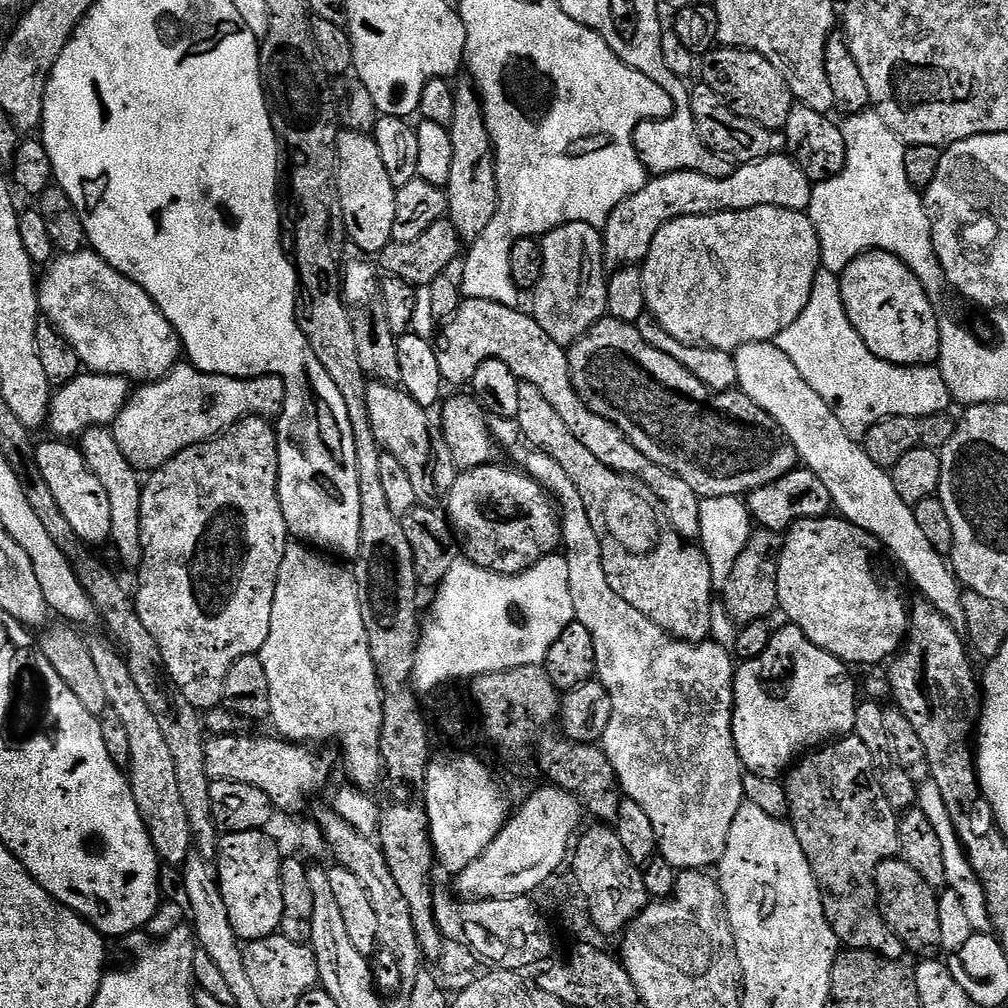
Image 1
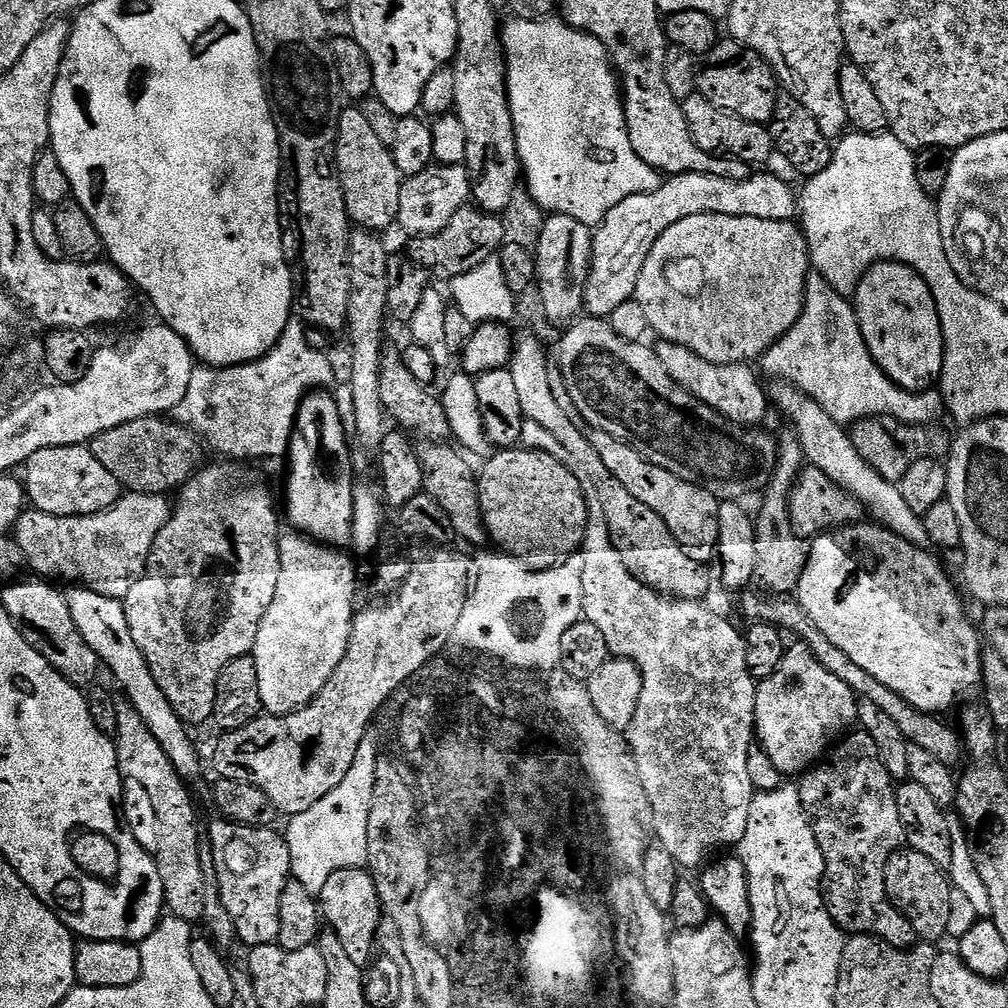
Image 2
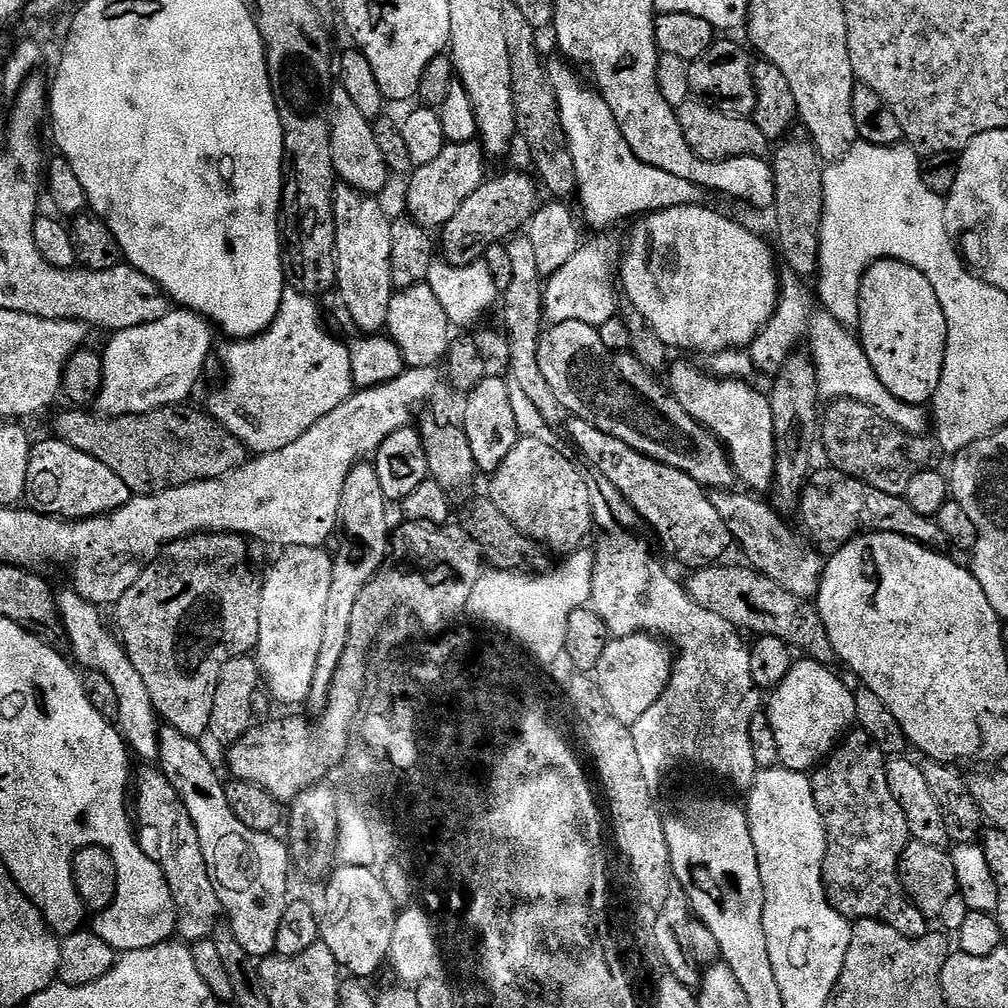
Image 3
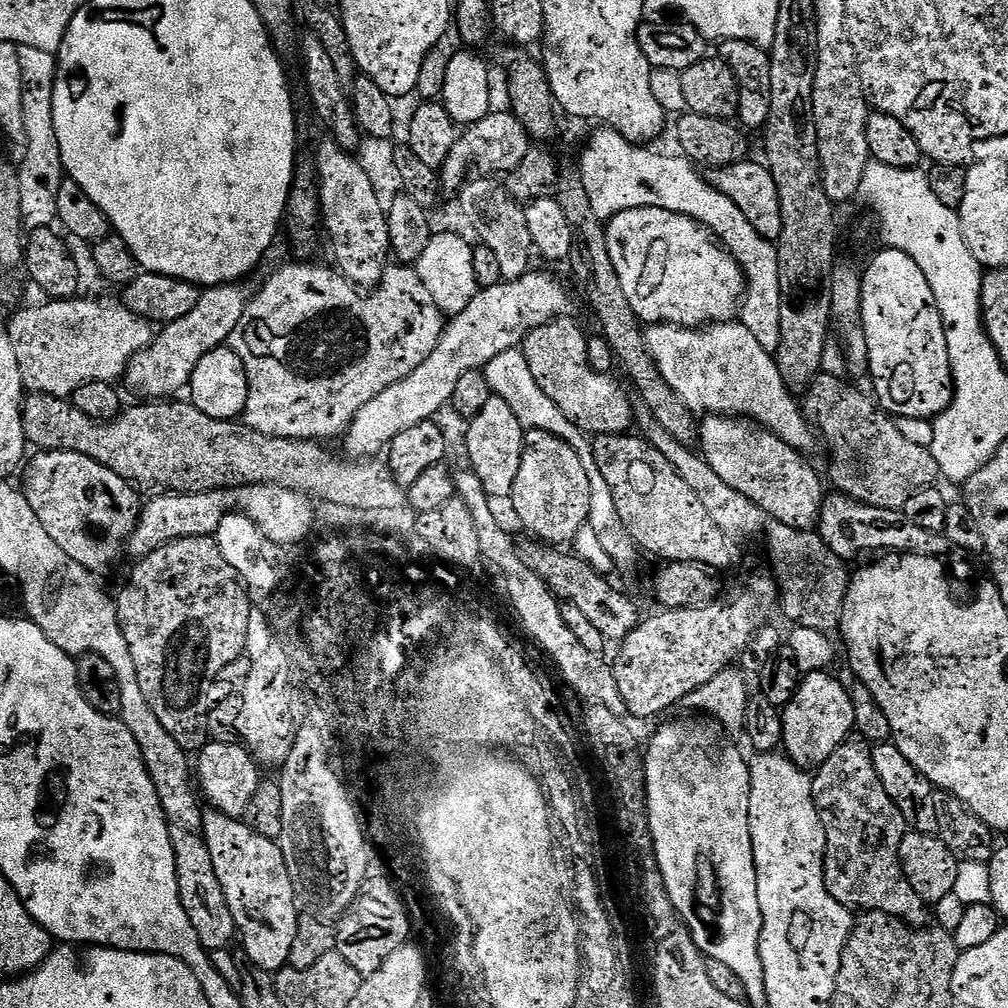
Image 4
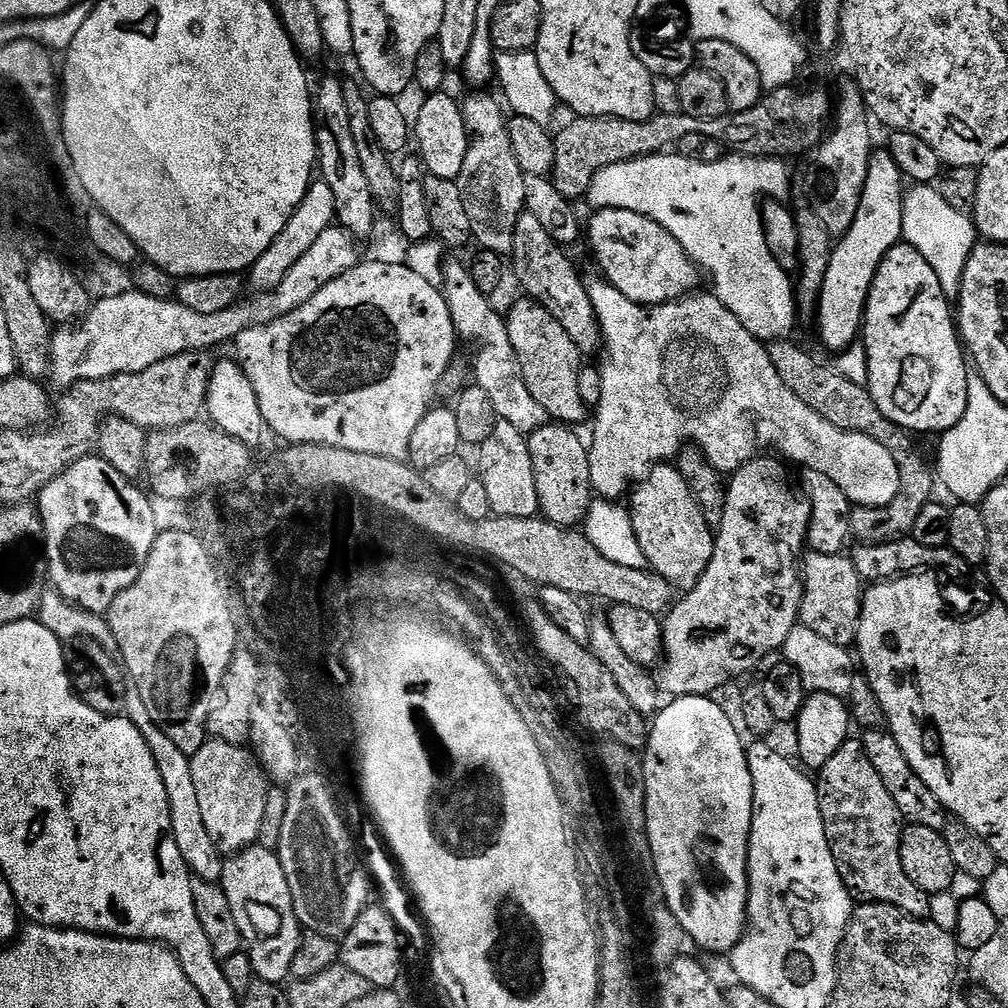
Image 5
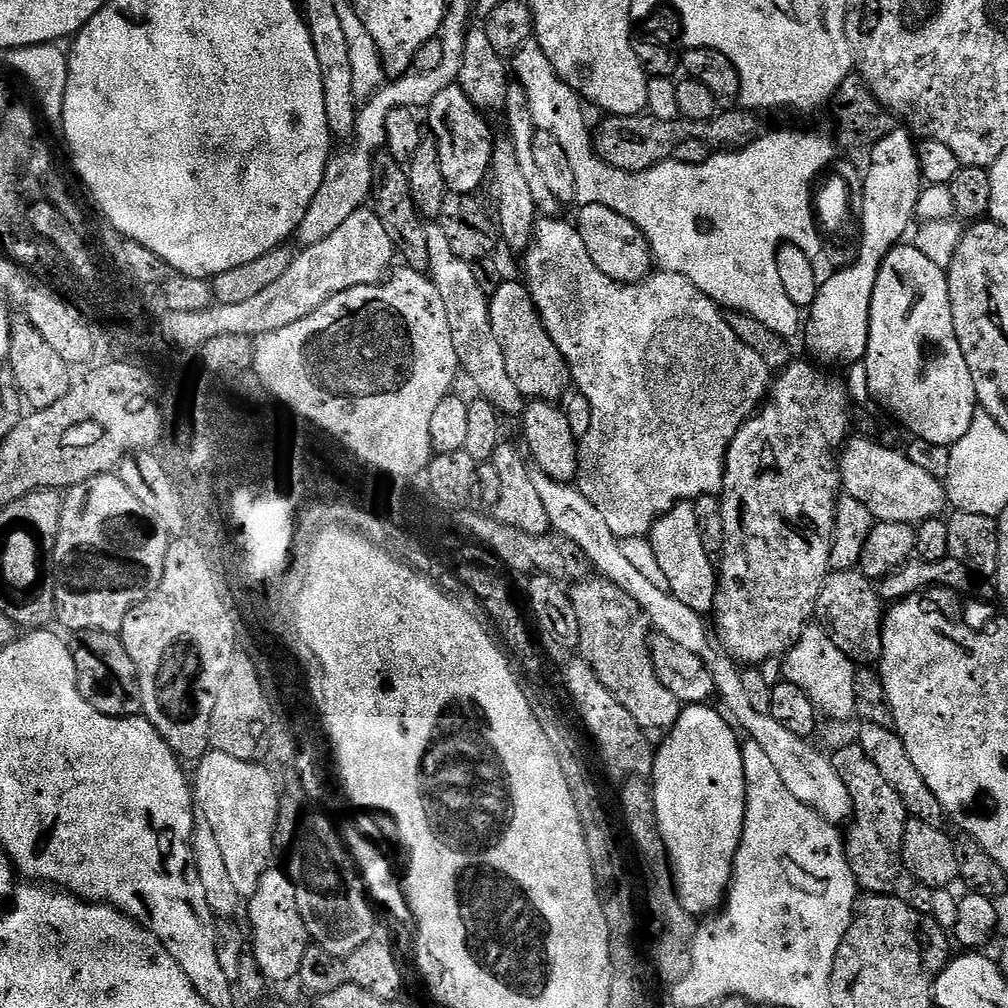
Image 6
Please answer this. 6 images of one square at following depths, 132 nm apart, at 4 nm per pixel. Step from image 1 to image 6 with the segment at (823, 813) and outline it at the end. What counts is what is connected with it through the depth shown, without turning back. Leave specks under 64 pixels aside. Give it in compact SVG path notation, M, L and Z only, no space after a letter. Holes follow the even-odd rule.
M852 742L845 748L838 749L836 753L831 753L830 759L838 778L842 778L846 786L848 797L852 799L850 823L847 825L849 828L848 832L846 828L843 842L857 889L878 896L893 896L906 902L906 906L914 910L931 913L933 889L918 882L918 878L914 878L904 864L902 838L910 817L902 806L902 798L894 794L890 782L886 782L886 778L882 778L882 773L878 771L878 766L874 766L874 762L866 758L859 743Z

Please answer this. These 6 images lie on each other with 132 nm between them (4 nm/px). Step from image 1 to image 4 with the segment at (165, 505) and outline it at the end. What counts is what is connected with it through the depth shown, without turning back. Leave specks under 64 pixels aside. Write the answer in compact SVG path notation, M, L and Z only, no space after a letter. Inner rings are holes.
M191 536L181 540L171 540L168 544L163 544L161 548L151 552L150 555L143 557L137 564L140 565L133 570L132 577L128 580L128 585L120 593L115 593L114 596L118 622L122 626L126 646L130 646L130 655L134 657L134 667L138 670L138 682L142 686L142 694L146 694L146 702L150 702L150 710L154 710L158 722L162 722L162 726L166 726L166 730L172 735L174 742L178 742L178 746L182 746L185 750L199 750L210 740L207 731L205 731L206 717L214 707L213 701L208 701L204 695L211 690L212 683L216 680L216 675L227 664L232 664L236 659L241 659L245 655L247 626L249 625L250 612L254 605L248 600L244 587L236 576L236 572L226 562L222 556L222 550L219 549L212 536Z

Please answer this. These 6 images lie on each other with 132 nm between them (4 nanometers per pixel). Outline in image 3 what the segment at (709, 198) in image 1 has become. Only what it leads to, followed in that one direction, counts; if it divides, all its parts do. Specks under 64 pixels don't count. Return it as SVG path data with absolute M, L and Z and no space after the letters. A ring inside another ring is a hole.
M596 234L593 240L585 239L580 248L544 285L543 319L549 325L562 322L586 322L599 328L617 315L618 273L622 263L622 240L612 234Z

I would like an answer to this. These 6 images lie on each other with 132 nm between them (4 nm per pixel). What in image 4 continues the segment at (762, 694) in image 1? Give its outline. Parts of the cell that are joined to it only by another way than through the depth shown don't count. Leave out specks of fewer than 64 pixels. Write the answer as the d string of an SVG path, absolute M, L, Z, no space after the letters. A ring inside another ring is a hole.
M831 671L809 672L801 679L800 688L794 698L783 708L784 743L783 751L788 759L805 770L820 768L853 735L854 702L852 693L840 680L832 677Z

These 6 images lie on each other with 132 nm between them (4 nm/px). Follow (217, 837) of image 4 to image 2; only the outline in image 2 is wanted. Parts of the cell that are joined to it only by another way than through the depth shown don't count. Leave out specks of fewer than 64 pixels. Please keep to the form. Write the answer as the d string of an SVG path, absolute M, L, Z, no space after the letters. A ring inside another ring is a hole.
M72 586L67 589L67 599L71 617L78 626L78 631L90 649L99 658L101 665L107 670L114 679L120 683L120 688L125 692L127 703L142 714L142 722L146 722L146 727L150 729L150 734L158 741L158 746L166 750L166 758L174 766L174 770L186 782L192 782L192 779L200 772L200 752L196 749L196 744L192 741L189 725L184 723L182 718L170 706L166 694L162 694L162 686L154 682L154 674L150 674L150 666L146 658L142 658L142 650L134 642L130 634L130 626L126 623L126 610L121 601L114 598L106 598L102 594L94 594L94 590ZM216 818L212 824L212 829L207 829L206 836L210 841L210 847L214 854L214 866L218 870L218 886L222 890L222 903L226 905L226 911L229 912L230 918L234 918L234 926L236 927L236 934L241 945L248 944L249 949L257 948L263 944L274 944L280 933L280 919L278 918L278 902L282 902L282 890L287 886L288 881L292 875L290 850L287 848L285 837L278 831L271 832L271 827L268 826L253 826L251 824L234 824L230 820L223 818Z

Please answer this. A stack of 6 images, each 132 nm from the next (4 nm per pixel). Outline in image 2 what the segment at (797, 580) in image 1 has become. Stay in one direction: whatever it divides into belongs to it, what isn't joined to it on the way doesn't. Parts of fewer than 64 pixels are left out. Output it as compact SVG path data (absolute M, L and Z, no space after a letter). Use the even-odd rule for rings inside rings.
M861 522L830 532L823 532L821 536L815 537L811 541L807 553L808 561L796 587L795 599L802 606L802 610L806 610L810 622L814 622L814 626L818 626L818 630L822 630L822 634L826 634L826 638L830 638L830 642L834 642L834 646L838 646L838 650L844 651L850 658L850 662L862 666L862 670L866 670L866 674L874 674L874 678L878 678L878 682L882 682L882 686L890 686L890 690L894 690L894 694L906 698L906 702L910 702L910 706L933 714L945 714L944 712L951 710L955 700L962 699L971 688L979 689L981 687L982 654L985 651L982 647L981 633L978 631L977 625L976 628L972 625L972 620L968 617L968 612L964 609L964 604L960 601L960 596L956 593L951 578L944 573L943 566L931 556L931 551L914 547L901 536L894 535L889 528L875 522Z

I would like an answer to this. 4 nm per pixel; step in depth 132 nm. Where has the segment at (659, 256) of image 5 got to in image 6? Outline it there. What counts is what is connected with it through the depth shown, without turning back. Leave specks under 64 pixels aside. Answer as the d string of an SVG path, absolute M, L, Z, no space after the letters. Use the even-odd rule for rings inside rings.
M586 204L579 211L574 217L574 223L582 234L582 242L586 242L586 250L590 250L590 258L594 258L594 266L598 266L602 274L606 274L611 280L617 280L619 284L636 284L650 275L654 268L652 252L648 249L647 238L640 233L638 226L634 226L634 222L622 218L622 214L618 214L615 208L601 204Z

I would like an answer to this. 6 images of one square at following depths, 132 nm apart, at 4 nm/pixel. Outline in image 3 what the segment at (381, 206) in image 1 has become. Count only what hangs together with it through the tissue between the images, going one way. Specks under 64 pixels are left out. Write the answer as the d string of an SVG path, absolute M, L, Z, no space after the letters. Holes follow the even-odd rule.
M333 87L328 99L328 121L330 122L330 154L334 158L337 177L347 187L365 194L380 194L388 184L390 173L382 150L378 150L378 138L373 121L367 120L342 87Z

